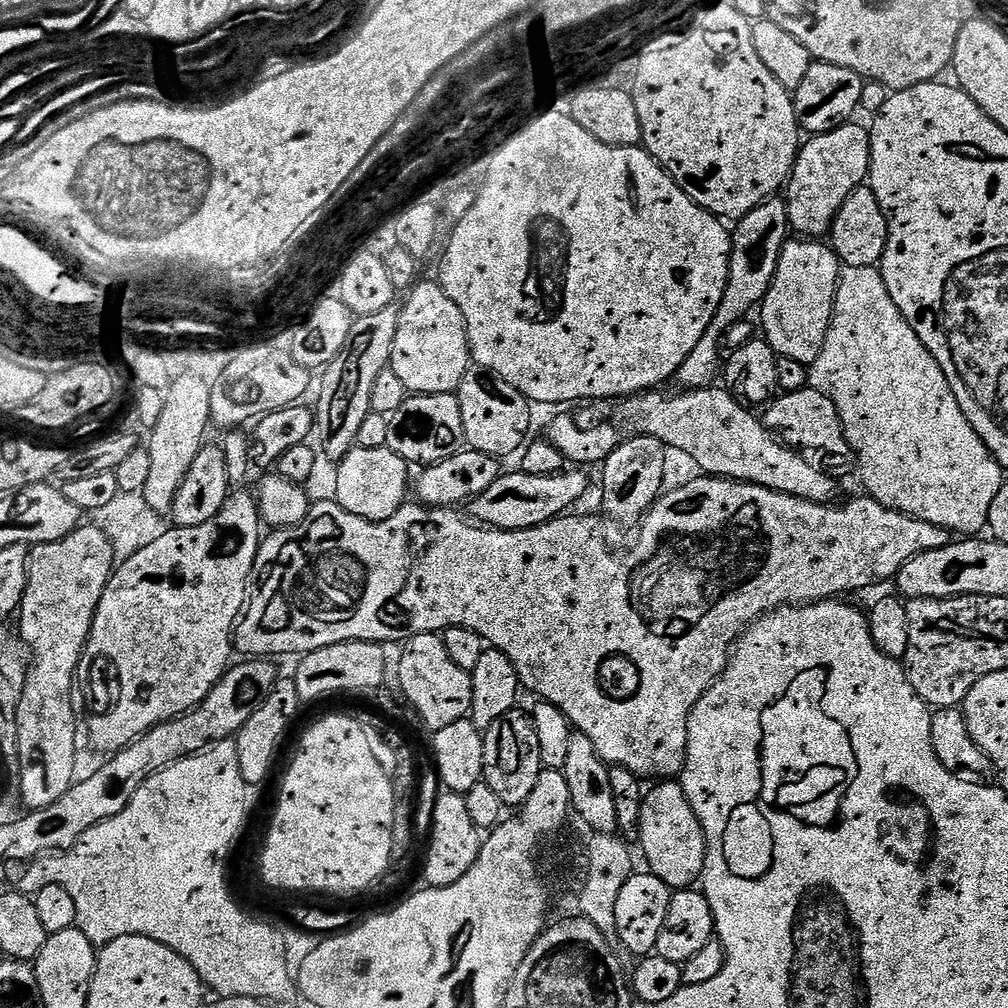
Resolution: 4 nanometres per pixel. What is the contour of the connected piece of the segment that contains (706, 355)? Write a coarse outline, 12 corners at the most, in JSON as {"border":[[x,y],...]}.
{"border":[[788,205],[735,221],[722,302],[674,377],[711,388],[722,341],[764,300],[790,238]]}

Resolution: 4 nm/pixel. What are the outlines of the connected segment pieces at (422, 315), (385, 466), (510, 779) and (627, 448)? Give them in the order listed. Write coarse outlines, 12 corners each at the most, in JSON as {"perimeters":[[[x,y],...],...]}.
{"perimeters":[[[435,279],[400,308],[391,367],[409,393],[455,393],[462,310]],[[389,448],[350,449],[334,499],[363,520],[410,496],[410,465]],[[527,711],[484,732],[483,783],[524,804],[542,771]],[[632,434],[604,459],[604,512],[635,525],[665,491],[669,449]]]}

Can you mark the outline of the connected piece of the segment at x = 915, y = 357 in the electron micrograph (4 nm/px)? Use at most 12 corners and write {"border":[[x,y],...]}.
{"border":[[841,267],[808,387],[863,491],[960,538],[1006,470],[879,267]]}

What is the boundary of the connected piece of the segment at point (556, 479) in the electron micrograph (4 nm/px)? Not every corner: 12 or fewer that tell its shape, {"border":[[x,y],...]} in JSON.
{"border":[[584,470],[505,471],[470,502],[490,528],[537,528],[588,492]]}

